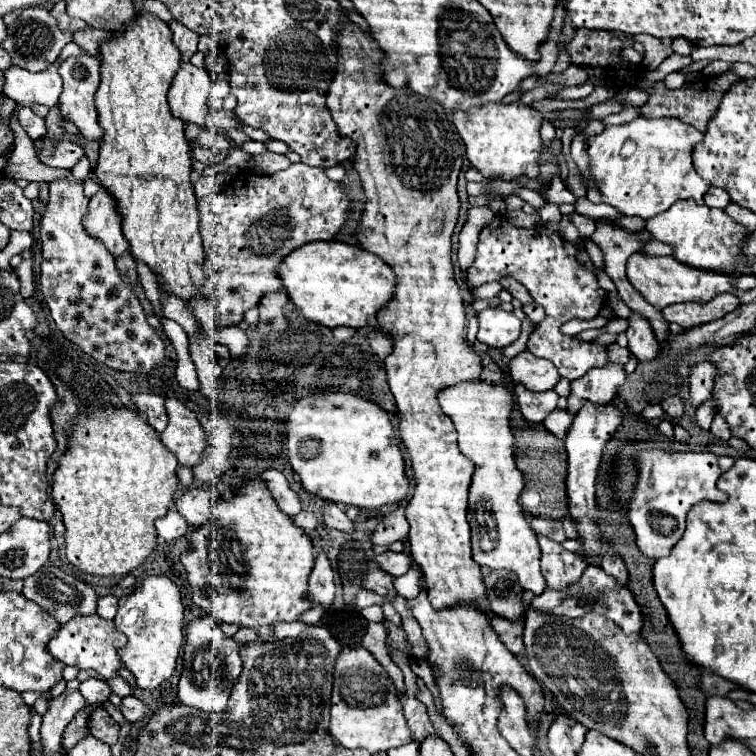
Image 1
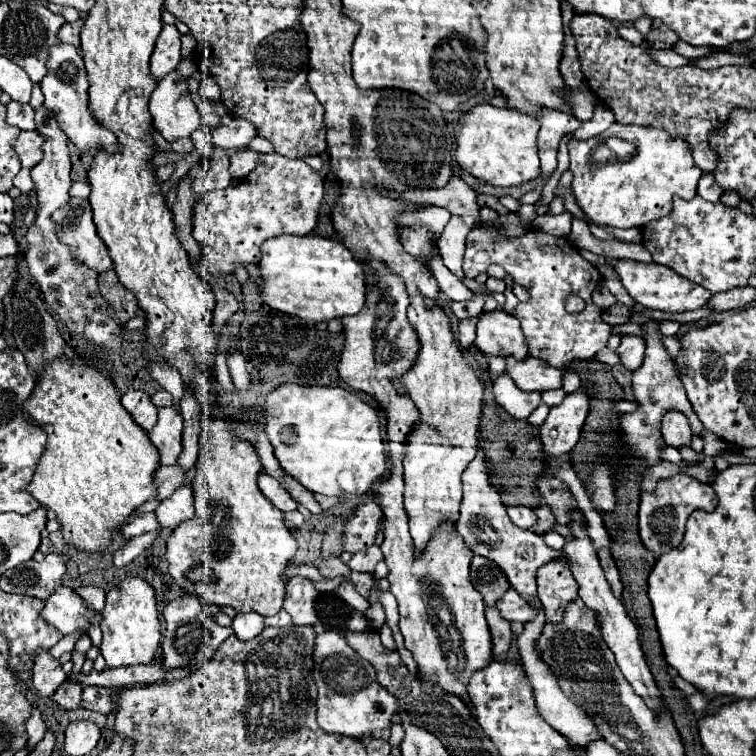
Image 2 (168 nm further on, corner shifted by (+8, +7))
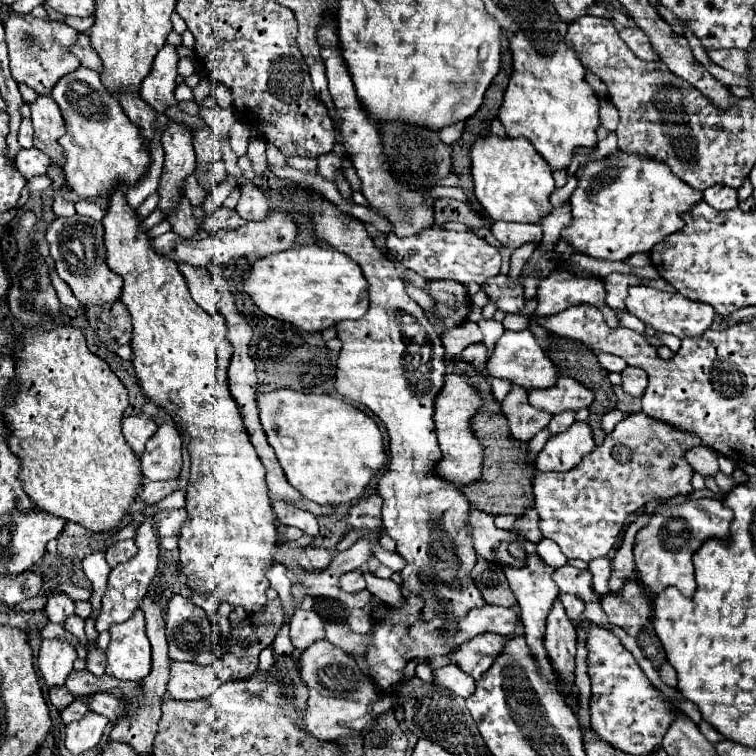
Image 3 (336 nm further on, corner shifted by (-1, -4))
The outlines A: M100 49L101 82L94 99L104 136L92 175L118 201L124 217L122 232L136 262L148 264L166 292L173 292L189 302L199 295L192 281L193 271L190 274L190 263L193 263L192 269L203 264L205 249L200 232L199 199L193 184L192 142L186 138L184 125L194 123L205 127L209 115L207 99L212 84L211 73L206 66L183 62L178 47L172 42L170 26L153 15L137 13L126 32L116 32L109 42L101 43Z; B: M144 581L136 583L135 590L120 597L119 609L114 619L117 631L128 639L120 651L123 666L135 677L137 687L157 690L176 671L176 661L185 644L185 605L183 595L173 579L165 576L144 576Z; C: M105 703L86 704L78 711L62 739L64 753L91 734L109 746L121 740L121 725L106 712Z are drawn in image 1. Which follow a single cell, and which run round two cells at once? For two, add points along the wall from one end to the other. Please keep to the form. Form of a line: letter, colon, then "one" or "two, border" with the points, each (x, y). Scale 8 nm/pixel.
A: two, border (183, 62), (179, 65), (166, 96), (171, 112), (186, 122)
B: one
C: two, border (105, 710), (98, 708), (89, 718), (88, 729), (90, 733)

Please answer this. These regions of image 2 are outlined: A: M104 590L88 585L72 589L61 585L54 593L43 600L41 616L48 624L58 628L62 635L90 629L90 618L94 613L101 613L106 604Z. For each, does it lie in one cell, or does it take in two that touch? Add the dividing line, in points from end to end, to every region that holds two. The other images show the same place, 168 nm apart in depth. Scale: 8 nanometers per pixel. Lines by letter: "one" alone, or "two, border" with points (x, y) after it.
A: two, border (75, 589), (75, 593), (94, 612)

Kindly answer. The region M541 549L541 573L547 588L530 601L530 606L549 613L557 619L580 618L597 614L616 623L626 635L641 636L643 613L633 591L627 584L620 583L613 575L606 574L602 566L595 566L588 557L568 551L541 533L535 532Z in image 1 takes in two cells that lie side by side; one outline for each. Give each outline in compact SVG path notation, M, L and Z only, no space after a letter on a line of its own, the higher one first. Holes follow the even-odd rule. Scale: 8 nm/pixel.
M535 532L541 549L541 573L547 588L563 589L579 577L590 564L588 557L568 551L541 533Z
M591 563L575 583L570 583L563 589L546 588L540 595L530 601L530 606L538 611L549 613L557 619L580 618L587 614L597 614L616 623L626 635L641 636L643 630L643 613L638 605L633 591L627 584L620 583L613 575L606 574L602 566Z

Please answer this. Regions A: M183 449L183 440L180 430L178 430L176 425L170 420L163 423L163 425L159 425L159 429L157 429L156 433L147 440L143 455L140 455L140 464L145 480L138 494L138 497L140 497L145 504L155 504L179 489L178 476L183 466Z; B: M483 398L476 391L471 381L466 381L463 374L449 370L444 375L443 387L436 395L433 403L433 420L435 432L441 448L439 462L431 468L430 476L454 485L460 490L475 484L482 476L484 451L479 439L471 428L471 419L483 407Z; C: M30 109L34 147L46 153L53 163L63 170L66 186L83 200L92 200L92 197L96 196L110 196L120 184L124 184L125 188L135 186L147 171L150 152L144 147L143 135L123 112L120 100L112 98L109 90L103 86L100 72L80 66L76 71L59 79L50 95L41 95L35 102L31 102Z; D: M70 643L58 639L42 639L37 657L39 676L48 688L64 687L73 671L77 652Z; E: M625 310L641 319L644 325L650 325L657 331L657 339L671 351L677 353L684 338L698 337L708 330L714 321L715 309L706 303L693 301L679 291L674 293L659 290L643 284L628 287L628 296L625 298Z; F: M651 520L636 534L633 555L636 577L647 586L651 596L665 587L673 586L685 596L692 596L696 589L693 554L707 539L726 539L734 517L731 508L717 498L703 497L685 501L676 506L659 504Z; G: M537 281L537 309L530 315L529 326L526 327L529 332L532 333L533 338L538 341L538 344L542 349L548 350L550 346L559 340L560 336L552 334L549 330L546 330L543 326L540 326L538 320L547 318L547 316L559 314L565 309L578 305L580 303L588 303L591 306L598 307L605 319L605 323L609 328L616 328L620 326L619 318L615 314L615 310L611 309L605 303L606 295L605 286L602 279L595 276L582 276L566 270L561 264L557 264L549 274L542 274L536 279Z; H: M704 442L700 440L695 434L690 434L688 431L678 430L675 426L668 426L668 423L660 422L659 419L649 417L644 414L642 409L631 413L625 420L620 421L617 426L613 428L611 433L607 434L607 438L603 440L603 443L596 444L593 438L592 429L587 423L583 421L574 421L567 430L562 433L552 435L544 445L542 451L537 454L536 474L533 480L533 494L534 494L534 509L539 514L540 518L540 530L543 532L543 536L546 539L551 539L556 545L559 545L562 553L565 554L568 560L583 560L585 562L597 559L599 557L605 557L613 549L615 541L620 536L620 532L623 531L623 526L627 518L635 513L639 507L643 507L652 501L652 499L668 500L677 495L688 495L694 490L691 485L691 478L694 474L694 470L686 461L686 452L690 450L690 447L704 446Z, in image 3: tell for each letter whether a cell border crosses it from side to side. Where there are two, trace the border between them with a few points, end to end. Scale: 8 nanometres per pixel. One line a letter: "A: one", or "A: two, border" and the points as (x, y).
A: two, border (177, 477), (155, 481), (145, 479)
B: one
C: two, border (50, 95), (63, 119), (64, 130), (58, 139), (58, 143), (63, 150), (62, 168)
D: one
E: two, border (657, 332), (669, 333), (682, 339)
F: one
G: one
H: two, border (596, 444), (572, 469), (563, 471), (536, 470)

